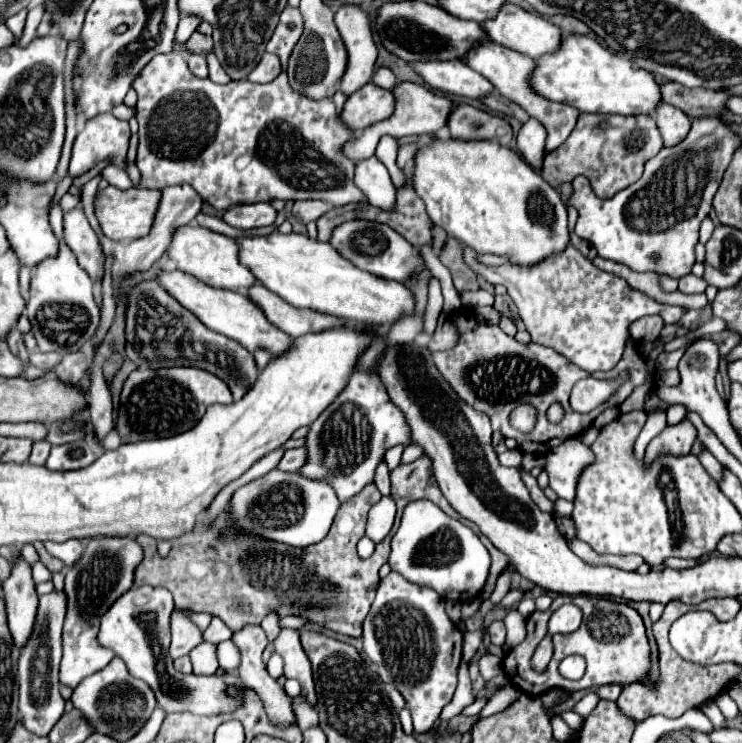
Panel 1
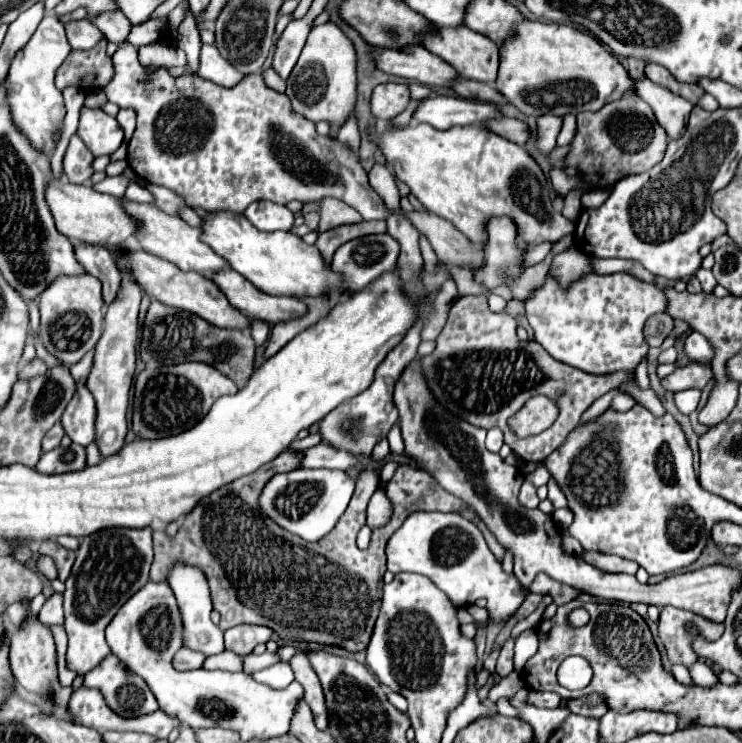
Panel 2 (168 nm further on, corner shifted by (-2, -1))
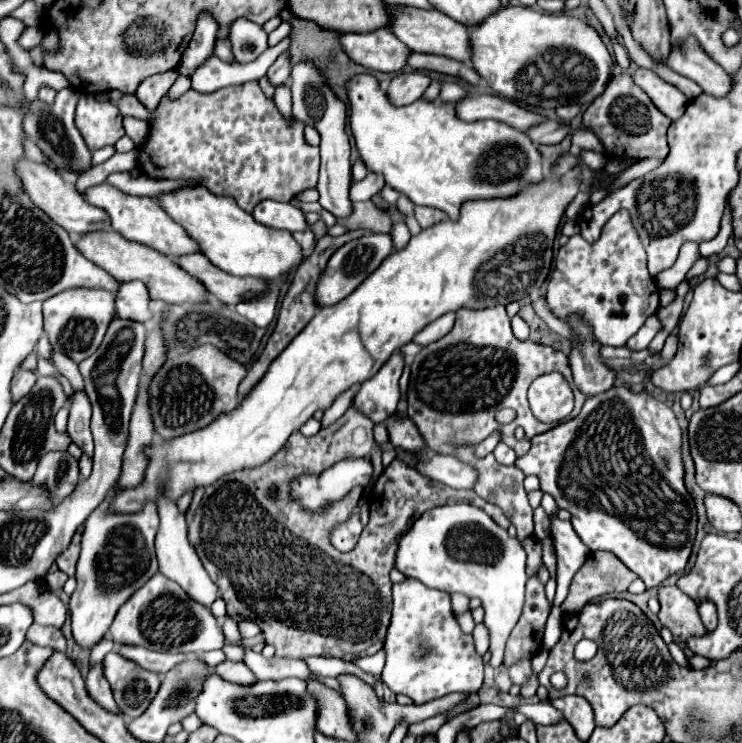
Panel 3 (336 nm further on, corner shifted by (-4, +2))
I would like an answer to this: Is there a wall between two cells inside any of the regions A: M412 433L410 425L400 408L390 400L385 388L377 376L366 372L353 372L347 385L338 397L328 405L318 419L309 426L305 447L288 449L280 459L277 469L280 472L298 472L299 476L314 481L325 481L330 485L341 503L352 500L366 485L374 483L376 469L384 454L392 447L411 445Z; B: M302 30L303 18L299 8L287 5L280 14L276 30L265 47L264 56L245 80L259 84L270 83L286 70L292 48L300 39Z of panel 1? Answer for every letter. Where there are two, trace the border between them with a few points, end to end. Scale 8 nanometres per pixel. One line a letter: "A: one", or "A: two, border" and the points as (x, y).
A: two, border (305, 447), (304, 462), (297, 471)
B: two, border (265, 52), (274, 53), (278, 56), (283, 69)

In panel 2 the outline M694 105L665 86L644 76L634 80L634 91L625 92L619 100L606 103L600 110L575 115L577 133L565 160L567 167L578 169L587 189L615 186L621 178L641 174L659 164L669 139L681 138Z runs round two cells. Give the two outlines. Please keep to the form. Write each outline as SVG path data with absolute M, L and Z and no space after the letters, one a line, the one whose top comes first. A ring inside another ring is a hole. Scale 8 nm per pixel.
M647 76L634 80L634 91L650 105L658 124L666 130L668 138L681 138L694 105L665 86L650 81Z
M627 91L619 100L606 103L600 110L579 113L575 115L575 118L577 119L577 133L569 146L571 150L567 154L565 165L578 169L578 175L588 190L615 186L621 178L646 172L664 158L669 144L667 132L658 124L650 105L644 102L635 91Z

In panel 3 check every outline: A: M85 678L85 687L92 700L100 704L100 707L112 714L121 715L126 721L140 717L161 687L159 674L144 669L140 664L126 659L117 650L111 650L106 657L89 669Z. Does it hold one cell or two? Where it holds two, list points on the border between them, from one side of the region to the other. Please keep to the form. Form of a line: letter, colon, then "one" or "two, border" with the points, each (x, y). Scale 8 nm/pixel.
A: two, border (101, 663), (103, 676), (121, 714)

